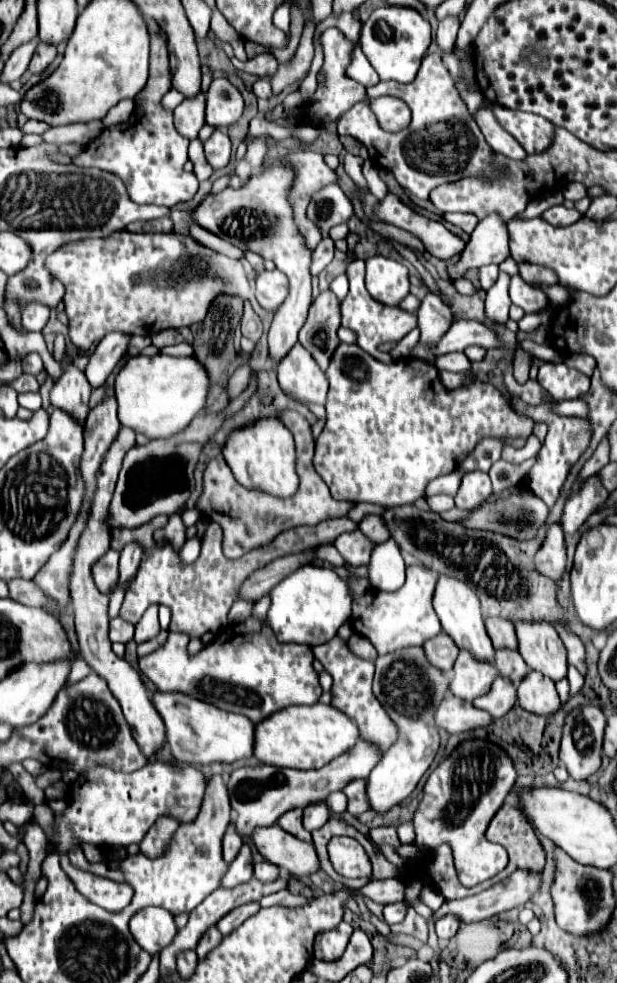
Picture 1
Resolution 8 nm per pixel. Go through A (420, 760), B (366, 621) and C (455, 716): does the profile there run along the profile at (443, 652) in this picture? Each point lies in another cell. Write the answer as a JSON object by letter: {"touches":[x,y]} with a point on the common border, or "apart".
{"A":{"touches":[432,664]},"B":{"touches":[431,638]},"C":"apart"}

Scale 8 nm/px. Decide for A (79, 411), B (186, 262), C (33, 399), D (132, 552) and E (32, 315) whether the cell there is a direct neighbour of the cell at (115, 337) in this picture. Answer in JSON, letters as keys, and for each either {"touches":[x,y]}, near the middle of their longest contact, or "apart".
{"A":{"touches":[86,379]},"B":{"touches":[113,330]},"C":"apart","D":"apart","E":"apart"}

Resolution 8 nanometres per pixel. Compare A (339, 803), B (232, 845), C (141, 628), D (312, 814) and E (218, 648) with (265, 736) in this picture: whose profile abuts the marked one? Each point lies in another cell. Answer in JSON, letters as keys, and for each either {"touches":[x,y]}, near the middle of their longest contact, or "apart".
{"A":"apart","B":"apart","C":"apart","D":"apart","E":{"touches":[285,709]}}

